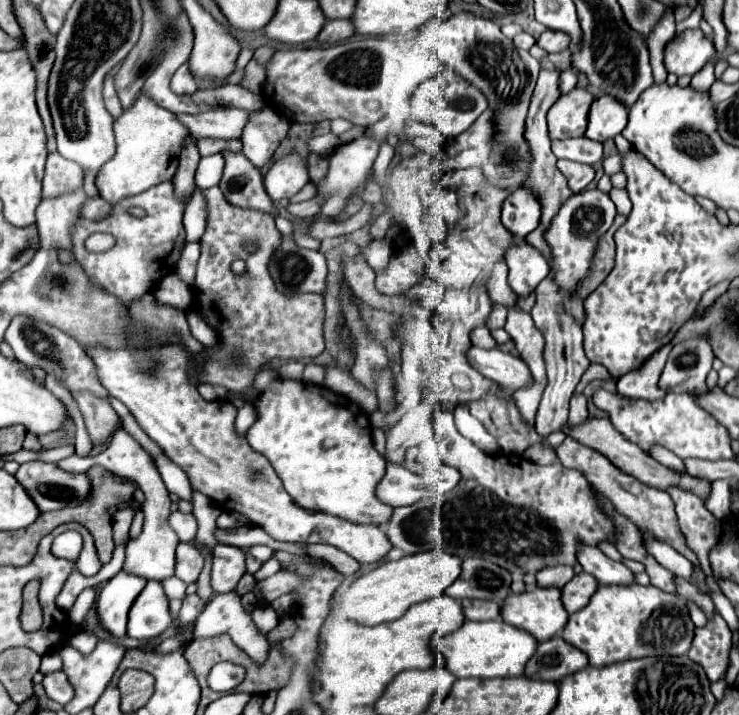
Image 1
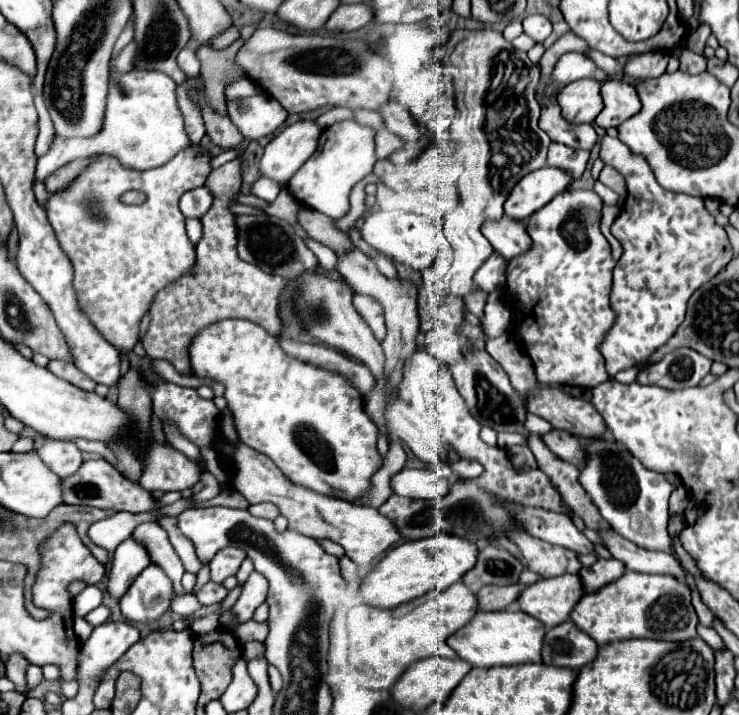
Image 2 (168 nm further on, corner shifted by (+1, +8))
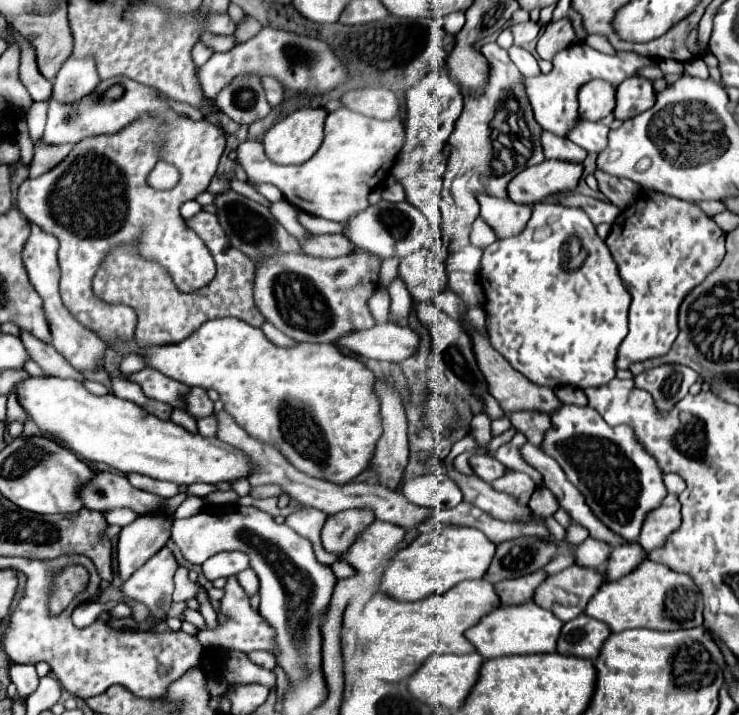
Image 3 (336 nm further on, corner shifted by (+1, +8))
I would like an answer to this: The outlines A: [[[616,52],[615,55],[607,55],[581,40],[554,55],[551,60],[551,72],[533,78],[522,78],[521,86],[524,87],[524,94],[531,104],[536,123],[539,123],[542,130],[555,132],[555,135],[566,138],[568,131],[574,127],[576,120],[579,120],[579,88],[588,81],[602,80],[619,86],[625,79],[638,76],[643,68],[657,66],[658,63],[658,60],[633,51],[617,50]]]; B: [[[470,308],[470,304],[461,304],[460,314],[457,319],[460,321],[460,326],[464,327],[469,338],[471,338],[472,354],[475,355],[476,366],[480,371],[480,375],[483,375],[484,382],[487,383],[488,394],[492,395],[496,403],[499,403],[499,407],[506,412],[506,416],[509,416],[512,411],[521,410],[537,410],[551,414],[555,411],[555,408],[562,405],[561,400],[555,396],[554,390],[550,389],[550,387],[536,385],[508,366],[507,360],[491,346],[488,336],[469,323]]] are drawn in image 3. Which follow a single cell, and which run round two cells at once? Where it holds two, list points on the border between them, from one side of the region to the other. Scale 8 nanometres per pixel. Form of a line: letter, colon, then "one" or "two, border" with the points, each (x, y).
A: one
B: one

